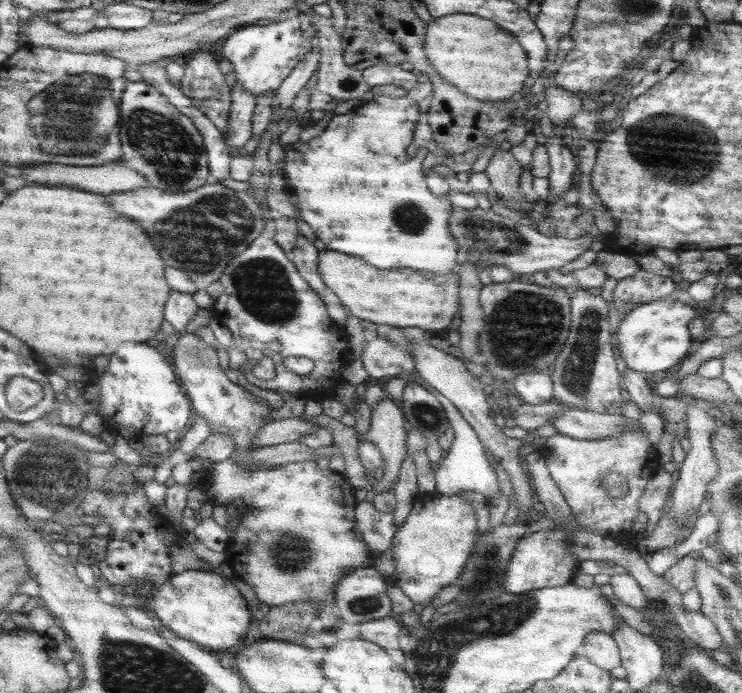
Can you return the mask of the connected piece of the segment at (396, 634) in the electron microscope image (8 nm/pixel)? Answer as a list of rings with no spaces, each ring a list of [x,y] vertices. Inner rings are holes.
[[[391,617],[365,621],[359,624],[357,638],[371,642],[385,651],[397,649],[402,638],[399,631],[400,625],[399,619]]]

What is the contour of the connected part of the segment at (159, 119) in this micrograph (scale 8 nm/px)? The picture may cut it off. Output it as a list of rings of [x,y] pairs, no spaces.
[[[127,81],[118,100],[118,136],[123,166],[145,178],[147,186],[167,192],[187,192],[207,182],[208,166],[201,135],[172,104],[144,82]]]

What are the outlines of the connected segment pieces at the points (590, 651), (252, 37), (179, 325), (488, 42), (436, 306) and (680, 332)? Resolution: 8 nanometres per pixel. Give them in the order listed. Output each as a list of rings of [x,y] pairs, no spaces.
[[[601,632],[587,634],[580,646],[580,656],[601,670],[610,671],[620,664],[618,648],[612,636]]]
[[[292,17],[285,22],[267,25],[243,25],[224,37],[219,53],[233,66],[235,81],[257,100],[263,93],[275,92],[297,62],[311,50],[313,41],[302,37],[303,19]]]
[[[171,290],[165,302],[163,320],[171,326],[175,333],[185,334],[185,326],[194,318],[197,309],[198,306],[196,301],[193,301],[193,296]]]
[[[448,14],[426,23],[423,55],[445,82],[475,100],[505,100],[519,91],[528,77],[527,58],[506,30],[474,14]]]
[[[323,249],[317,256],[322,284],[354,318],[393,328],[445,330],[457,310],[457,280],[454,273],[435,276],[410,269],[378,270],[363,260]]]
[[[659,299],[637,305],[626,316],[621,318],[617,330],[614,331],[613,346],[619,352],[619,358],[625,362],[626,368],[645,374],[655,372],[671,372],[691,348],[691,340],[687,325],[691,319],[702,312],[695,306]]]

